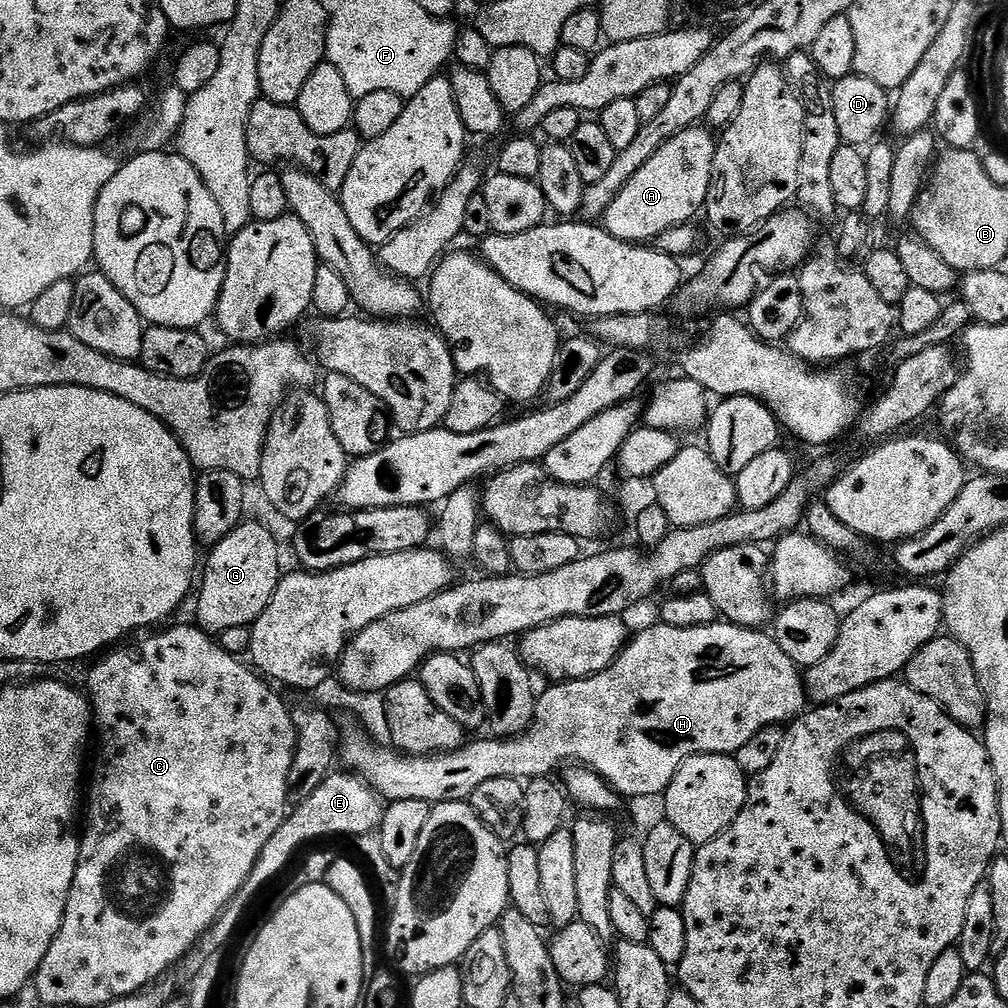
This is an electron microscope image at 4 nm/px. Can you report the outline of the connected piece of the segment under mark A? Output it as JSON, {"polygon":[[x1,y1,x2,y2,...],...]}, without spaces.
{"polygon":[[704,126,674,134,674,138,666,141,654,158,650,158,646,166,622,186,602,218,602,227,619,240,652,242,674,226,695,221,695,216,701,215,712,177,717,141,711,134]]}

